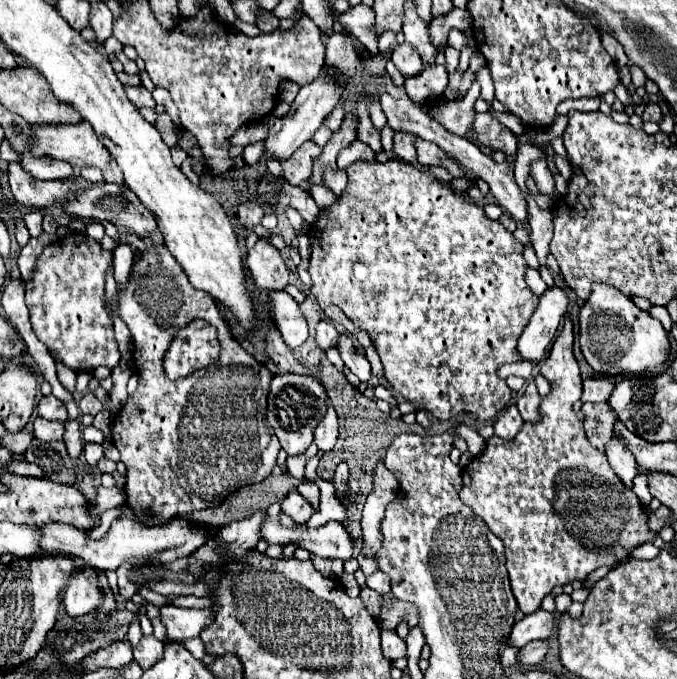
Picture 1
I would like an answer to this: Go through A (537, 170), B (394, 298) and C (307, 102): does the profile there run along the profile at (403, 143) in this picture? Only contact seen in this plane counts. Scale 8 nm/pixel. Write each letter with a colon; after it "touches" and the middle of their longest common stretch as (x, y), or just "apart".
A: apart
B: touches (406, 161)
C: apart

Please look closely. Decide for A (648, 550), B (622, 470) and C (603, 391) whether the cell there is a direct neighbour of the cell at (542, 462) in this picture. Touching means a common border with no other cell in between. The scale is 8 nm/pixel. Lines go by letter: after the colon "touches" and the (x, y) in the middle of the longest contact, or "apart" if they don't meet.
A: touches (638, 545)
B: touches (615, 474)
C: touches (582, 389)

